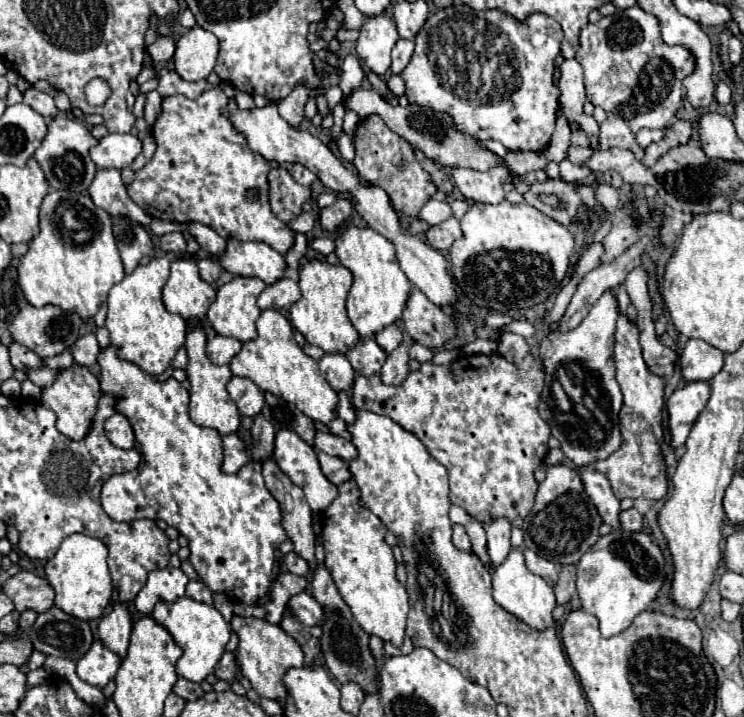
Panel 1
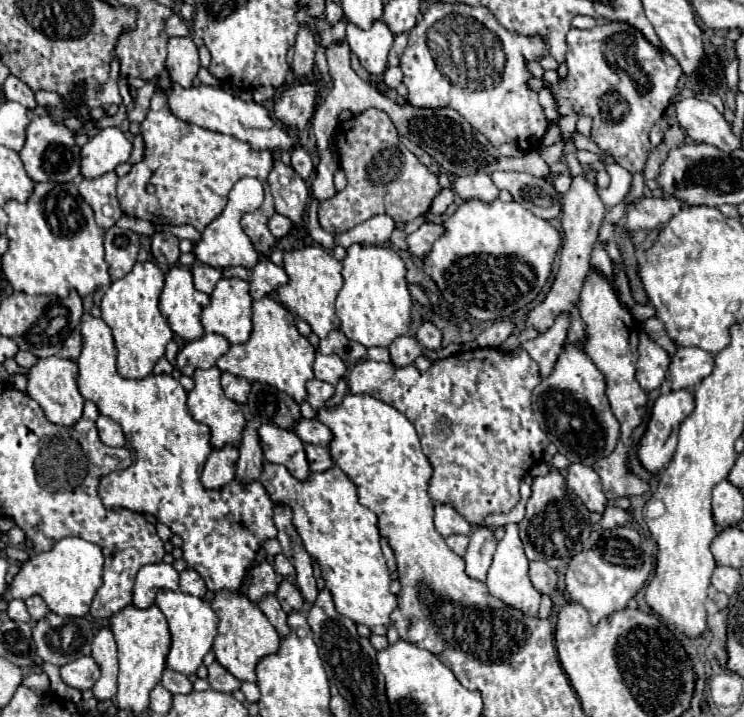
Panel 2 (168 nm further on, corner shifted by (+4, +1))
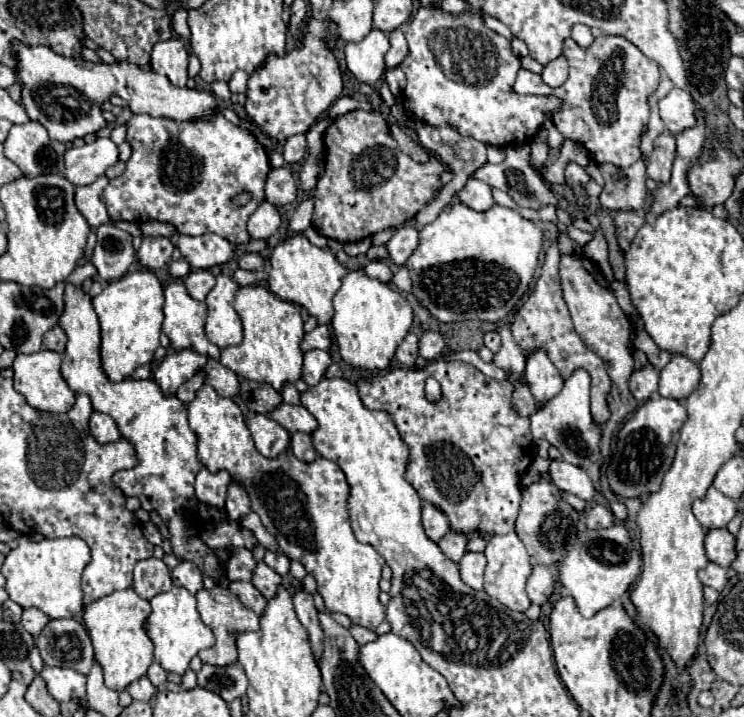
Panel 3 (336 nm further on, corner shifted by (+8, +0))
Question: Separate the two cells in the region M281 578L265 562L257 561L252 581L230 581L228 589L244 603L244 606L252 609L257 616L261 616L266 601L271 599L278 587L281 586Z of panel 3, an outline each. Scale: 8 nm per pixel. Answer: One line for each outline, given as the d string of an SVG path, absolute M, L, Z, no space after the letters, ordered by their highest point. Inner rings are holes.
M257 561L253 570L252 581L253 586L258 589L261 594L268 600L275 595L278 587L281 586L281 576L274 569L271 569L263 561Z
M230 581L229 591L236 595L244 606L252 609L257 616L261 616L265 609L267 598L264 597L261 592L253 586L250 581Z

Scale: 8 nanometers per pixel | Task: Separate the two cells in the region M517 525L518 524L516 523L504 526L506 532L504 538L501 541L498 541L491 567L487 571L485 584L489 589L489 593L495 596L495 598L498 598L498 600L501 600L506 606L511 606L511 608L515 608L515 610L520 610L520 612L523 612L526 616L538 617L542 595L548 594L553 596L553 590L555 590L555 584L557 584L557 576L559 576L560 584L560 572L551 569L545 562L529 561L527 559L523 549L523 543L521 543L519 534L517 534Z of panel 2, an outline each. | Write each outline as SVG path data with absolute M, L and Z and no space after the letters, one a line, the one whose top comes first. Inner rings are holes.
M516 523L504 526L506 532L504 538L498 541L491 567L487 571L485 584L489 589L489 593L501 600L506 606L520 610L526 616L538 617L542 595L531 583L528 574L530 561L527 559L523 543L521 543L519 534L517 534L517 525Z
M530 561L528 574L531 583L533 583L535 589L539 590L541 595L548 594L553 596L553 590L555 590L555 584L557 584L557 576L559 576L560 584L560 572L551 569L545 562Z

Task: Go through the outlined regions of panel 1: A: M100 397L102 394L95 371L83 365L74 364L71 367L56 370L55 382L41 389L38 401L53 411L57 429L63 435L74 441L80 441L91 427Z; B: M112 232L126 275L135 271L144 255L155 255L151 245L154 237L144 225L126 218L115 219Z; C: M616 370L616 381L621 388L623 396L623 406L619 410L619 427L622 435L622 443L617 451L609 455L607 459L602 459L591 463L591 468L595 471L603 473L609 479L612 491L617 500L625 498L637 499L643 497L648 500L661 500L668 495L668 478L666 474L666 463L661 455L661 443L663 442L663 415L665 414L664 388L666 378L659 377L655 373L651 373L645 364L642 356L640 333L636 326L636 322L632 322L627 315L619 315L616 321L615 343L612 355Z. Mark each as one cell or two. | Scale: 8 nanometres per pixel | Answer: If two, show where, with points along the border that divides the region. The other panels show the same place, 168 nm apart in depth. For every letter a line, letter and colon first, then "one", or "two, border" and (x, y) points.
A: one
B: one
C: one

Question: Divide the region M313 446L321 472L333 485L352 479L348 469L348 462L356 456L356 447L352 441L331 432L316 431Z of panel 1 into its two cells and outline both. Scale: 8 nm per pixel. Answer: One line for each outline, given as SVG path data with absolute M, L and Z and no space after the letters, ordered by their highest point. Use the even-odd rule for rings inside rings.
M316 431L313 446L316 452L322 451L333 457L340 457L345 462L355 459L356 456L356 447L352 441L331 432Z
M322 451L316 452L321 472L333 485L339 485L352 479L351 472L348 469L348 462L343 461L340 457L333 457L323 453Z

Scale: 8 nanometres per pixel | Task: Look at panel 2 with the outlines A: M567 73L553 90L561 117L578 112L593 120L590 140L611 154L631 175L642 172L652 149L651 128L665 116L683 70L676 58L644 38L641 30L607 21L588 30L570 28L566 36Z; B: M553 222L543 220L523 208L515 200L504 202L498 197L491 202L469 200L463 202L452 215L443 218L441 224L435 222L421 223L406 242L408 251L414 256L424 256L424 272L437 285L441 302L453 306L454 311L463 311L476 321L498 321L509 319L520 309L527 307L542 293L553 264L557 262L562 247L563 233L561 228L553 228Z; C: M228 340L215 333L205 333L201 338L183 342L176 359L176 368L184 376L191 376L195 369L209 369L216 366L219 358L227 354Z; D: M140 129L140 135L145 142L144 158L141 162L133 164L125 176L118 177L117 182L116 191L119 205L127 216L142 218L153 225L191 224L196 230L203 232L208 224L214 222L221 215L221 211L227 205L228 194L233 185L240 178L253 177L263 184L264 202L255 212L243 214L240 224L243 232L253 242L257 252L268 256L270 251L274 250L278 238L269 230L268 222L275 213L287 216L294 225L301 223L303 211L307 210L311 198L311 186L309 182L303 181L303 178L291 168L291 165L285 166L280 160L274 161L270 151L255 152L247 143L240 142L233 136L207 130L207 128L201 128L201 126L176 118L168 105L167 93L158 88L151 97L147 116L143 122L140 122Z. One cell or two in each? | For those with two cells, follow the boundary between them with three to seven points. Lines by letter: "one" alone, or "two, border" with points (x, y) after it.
A: one
B: two, border (442, 223), (443, 233), (432, 244), (425, 257)
C: one
D: two, border (274, 161), (268, 173), (267, 184), (272, 196), (273, 209), (276, 212)

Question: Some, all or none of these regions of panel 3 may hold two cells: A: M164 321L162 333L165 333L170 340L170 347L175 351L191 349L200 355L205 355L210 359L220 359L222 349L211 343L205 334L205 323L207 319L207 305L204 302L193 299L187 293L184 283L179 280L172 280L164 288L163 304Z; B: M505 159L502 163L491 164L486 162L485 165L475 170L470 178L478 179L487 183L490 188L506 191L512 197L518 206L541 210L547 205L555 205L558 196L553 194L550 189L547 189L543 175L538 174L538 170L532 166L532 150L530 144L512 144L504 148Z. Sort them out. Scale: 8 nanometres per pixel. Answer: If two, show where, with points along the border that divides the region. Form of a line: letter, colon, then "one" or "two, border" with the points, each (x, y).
A: one
B: one

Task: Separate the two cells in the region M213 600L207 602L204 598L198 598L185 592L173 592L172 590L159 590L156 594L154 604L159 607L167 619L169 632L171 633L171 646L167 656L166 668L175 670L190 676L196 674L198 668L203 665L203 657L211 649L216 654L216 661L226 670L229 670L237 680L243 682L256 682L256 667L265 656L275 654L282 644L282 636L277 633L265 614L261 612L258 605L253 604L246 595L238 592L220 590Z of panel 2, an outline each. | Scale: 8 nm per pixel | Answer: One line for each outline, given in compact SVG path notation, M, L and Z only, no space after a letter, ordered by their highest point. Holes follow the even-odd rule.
M159 590L154 604L159 607L167 619L171 633L171 646L167 656L166 668L190 676L196 674L203 665L203 657L213 649L215 638L218 636L219 618L214 612L210 602L185 592L172 590Z
M220 590L214 597L210 603L219 618L218 636L213 644L216 661L229 670L241 683L254 683L257 664L265 656L275 654L280 649L283 638L261 612L258 605L253 604L246 598L246 595Z

